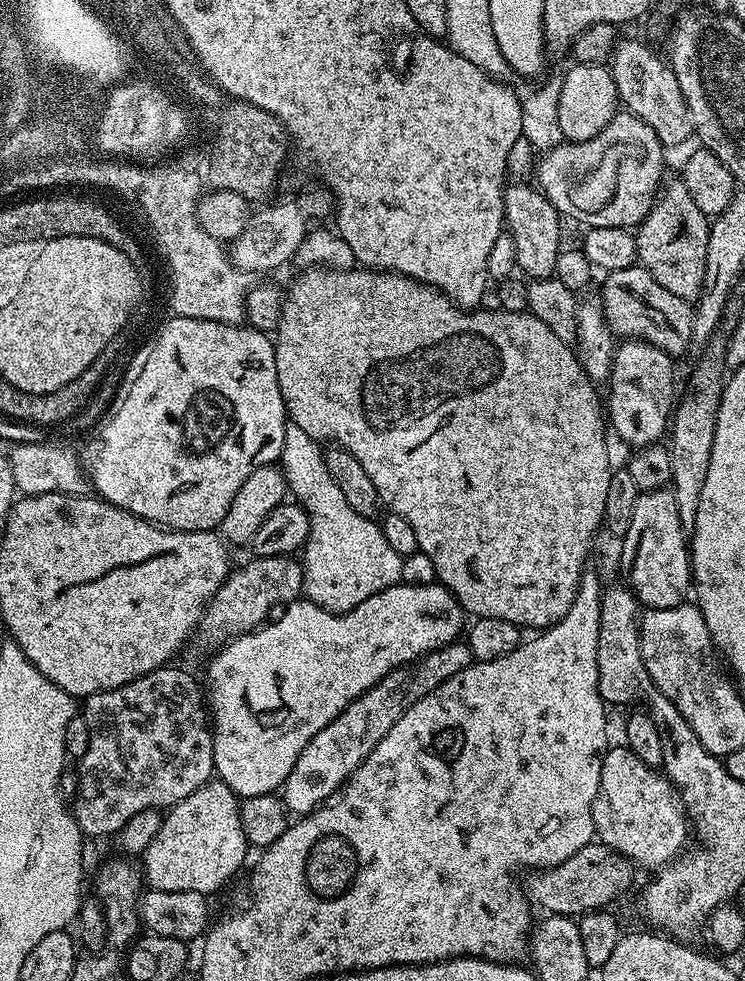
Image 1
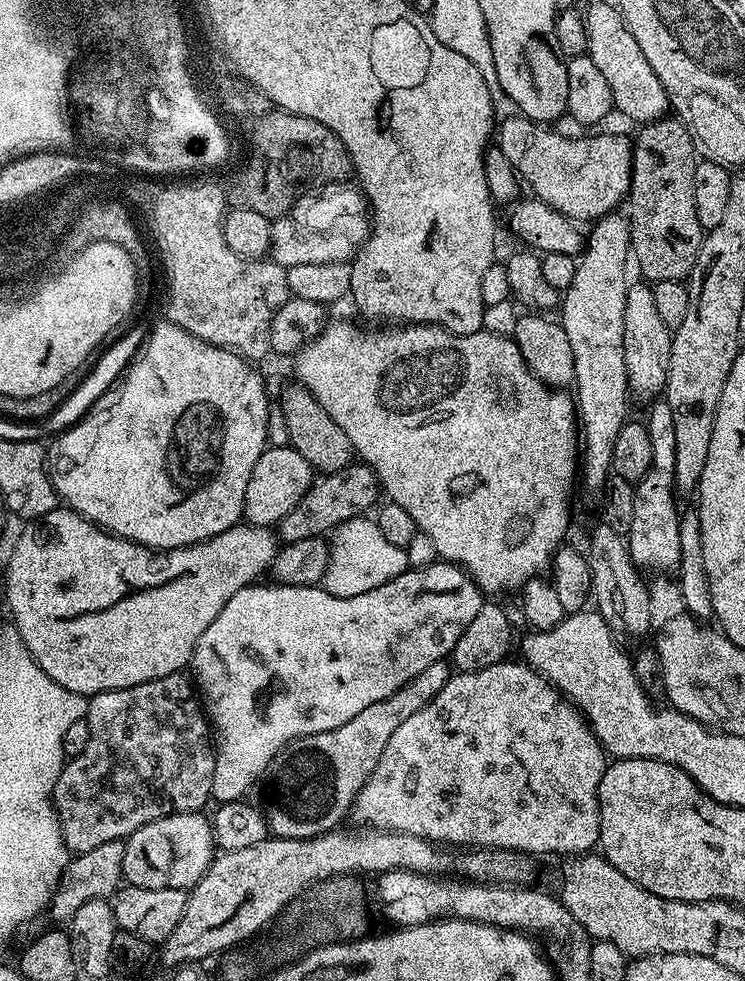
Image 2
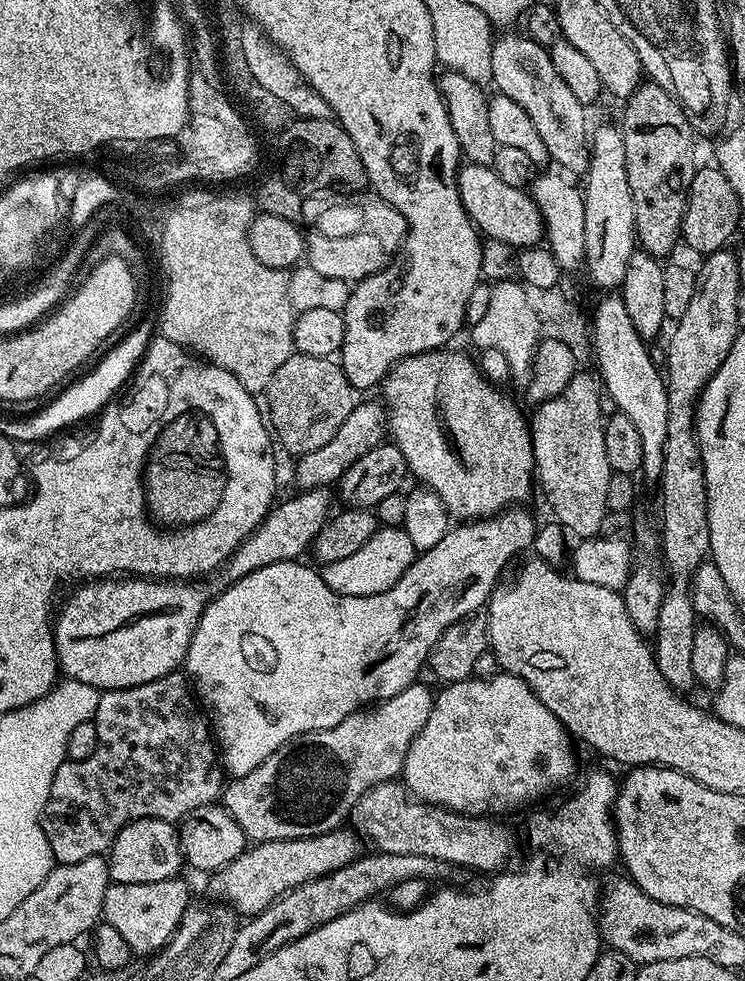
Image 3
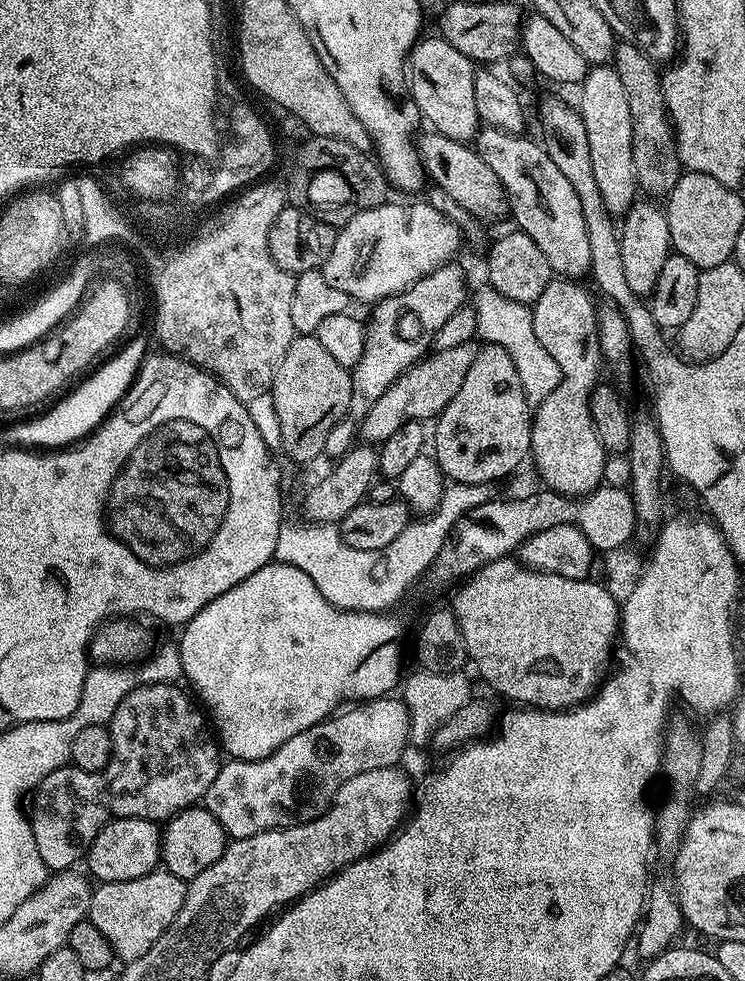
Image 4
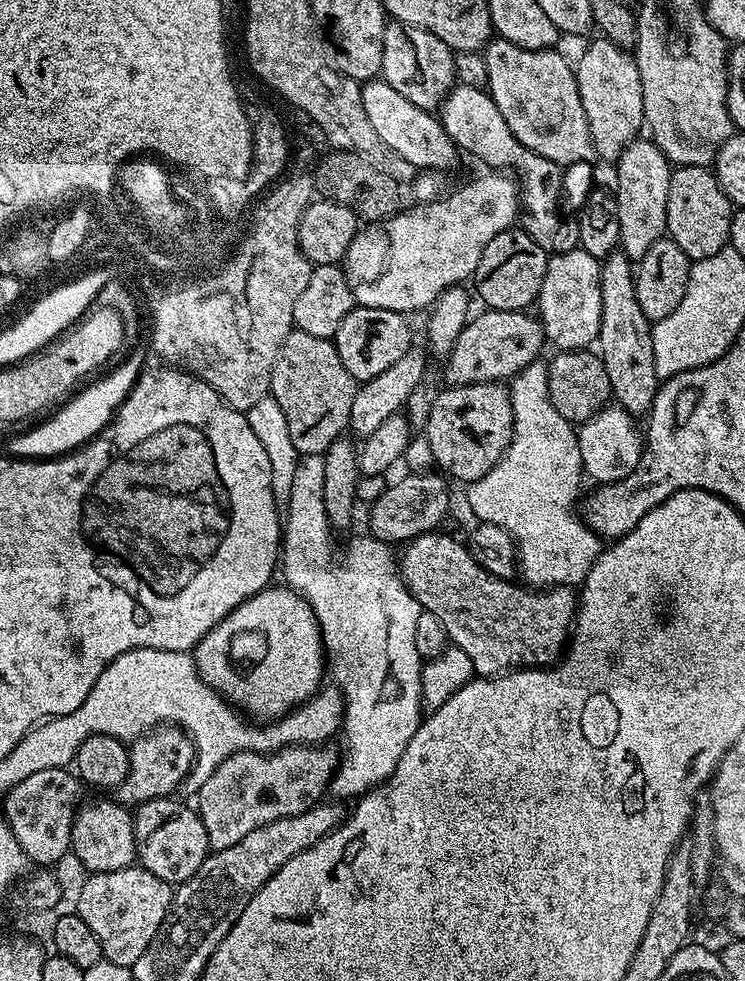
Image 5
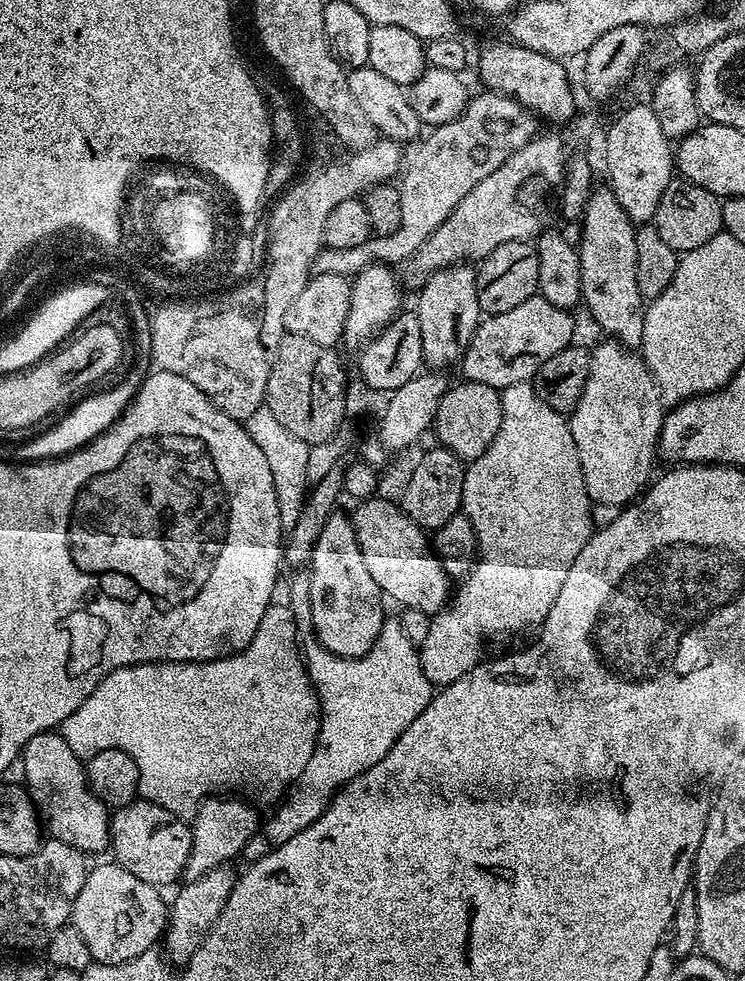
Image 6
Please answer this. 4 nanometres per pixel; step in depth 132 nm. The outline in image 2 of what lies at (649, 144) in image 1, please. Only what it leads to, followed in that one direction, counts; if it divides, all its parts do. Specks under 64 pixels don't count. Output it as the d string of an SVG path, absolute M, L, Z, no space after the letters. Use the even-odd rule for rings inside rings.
M512 114L509 120L501 119L498 124L498 146L506 158L515 166L523 183L532 187L531 195L543 204L549 204L564 216L577 222L595 222L619 209L629 195L632 174L633 141L624 136L584 136L575 134L563 137L551 127L541 126L527 116Z

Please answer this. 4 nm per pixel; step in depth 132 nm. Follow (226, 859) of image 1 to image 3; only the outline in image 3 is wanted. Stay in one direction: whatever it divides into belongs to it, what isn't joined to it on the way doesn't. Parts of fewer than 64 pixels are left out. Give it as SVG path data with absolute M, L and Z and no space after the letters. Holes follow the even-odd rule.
M142 818L130 822L114 838L106 853L108 879L114 884L141 884L142 882L162 882L181 875L180 868L185 867L184 849L180 847L180 834L177 825L171 820L151 820Z

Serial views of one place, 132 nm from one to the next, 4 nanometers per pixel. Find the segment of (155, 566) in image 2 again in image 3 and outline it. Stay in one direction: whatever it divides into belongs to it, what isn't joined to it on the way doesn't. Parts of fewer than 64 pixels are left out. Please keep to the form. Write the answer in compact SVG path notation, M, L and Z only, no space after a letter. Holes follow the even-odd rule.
M309 488L297 493L297 496L281 499L273 506L264 521L238 545L234 554L230 554L222 566L225 581L241 580L246 578L246 574L254 574L254 570L262 570L262 566L270 566L274 562L299 561L303 557L300 555L311 549L318 530L322 530L333 511L334 496L328 488ZM96 578L81 583L81 588L61 608L59 605L54 616L52 637L59 671L67 679L101 690L142 686L142 682L154 682L154 678L177 671L188 659L194 630L210 599L210 592L200 584L203 583L155 578Z

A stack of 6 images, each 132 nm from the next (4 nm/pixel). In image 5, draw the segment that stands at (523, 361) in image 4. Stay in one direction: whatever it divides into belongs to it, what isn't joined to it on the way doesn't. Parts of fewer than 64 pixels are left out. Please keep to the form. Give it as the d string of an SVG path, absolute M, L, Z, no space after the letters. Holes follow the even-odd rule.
M537 362L526 366L518 375L512 377L507 389L510 406L513 408L512 440L490 472L467 485L468 504L477 516L477 521L502 526L502 530L512 536L512 541L516 543L518 572L522 580L524 576L525 585L537 590L579 586L596 564L602 551L602 540L578 515L580 483L585 483L586 477L577 429L569 420L562 418L562 414L554 410L554 402L550 402L547 363Z

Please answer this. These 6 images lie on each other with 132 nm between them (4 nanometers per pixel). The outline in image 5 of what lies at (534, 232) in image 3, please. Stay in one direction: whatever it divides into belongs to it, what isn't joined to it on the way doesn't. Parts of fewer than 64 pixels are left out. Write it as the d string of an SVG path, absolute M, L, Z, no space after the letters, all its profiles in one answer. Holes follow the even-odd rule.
M373 78L360 89L362 106L366 106L366 115L374 125L374 131L394 154L402 154L406 162L410 162L417 170L443 170L456 160L458 149L440 123L429 109L414 106L410 98L402 98L394 86L390 86L383 78Z

